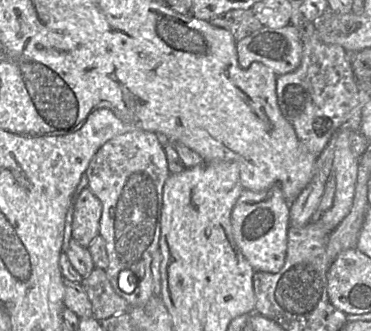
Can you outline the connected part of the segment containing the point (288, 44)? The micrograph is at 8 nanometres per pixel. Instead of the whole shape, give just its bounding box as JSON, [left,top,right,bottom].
[236,24,303,76]

